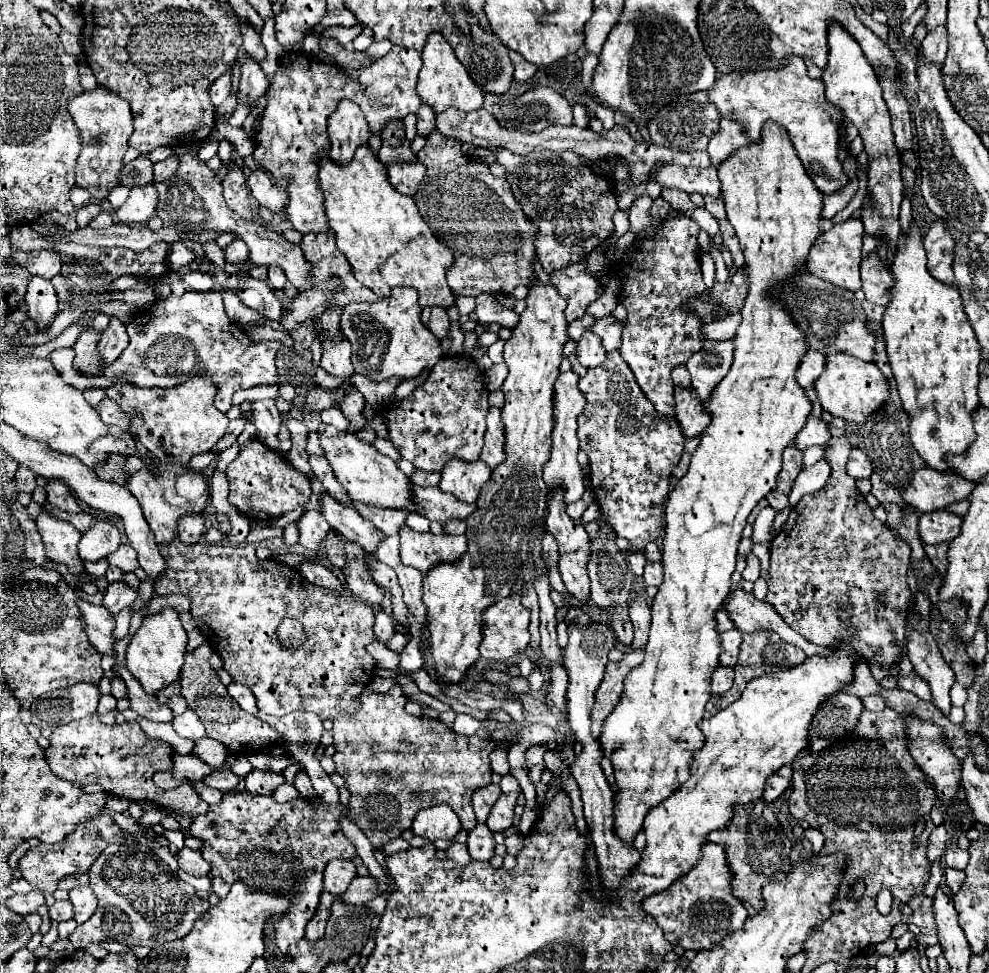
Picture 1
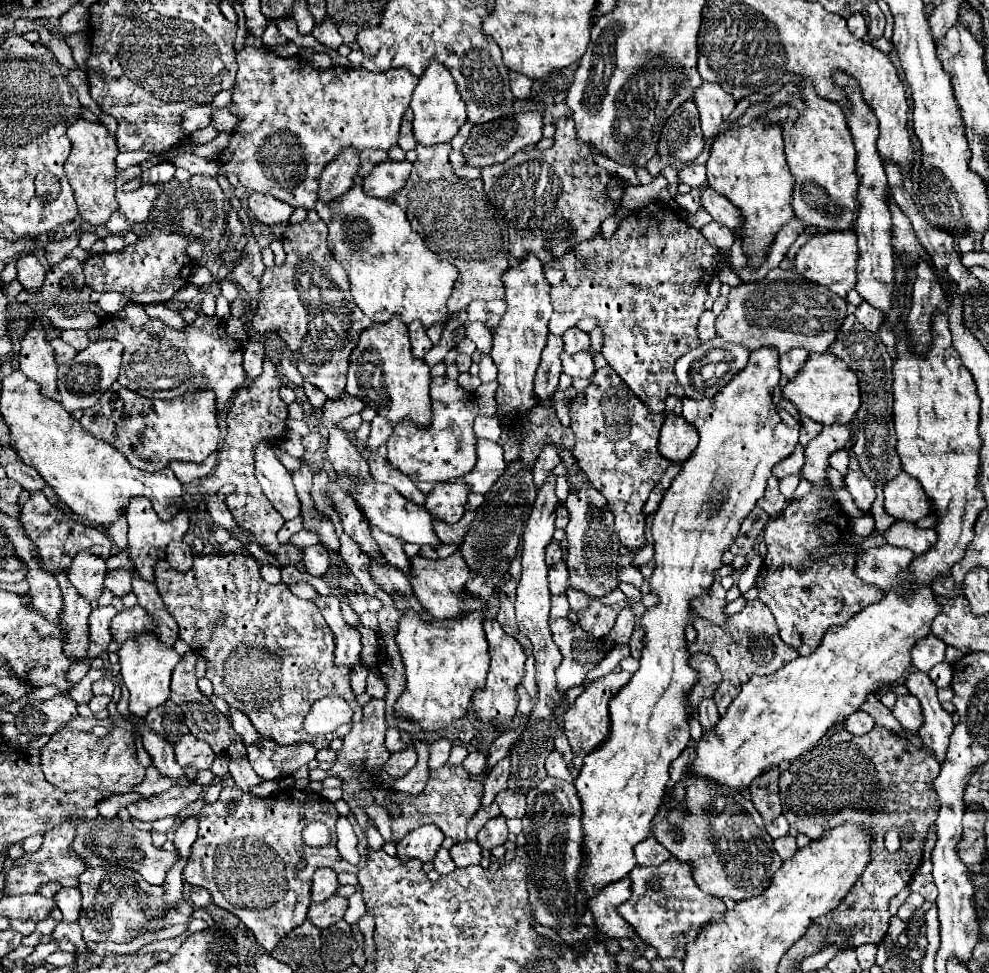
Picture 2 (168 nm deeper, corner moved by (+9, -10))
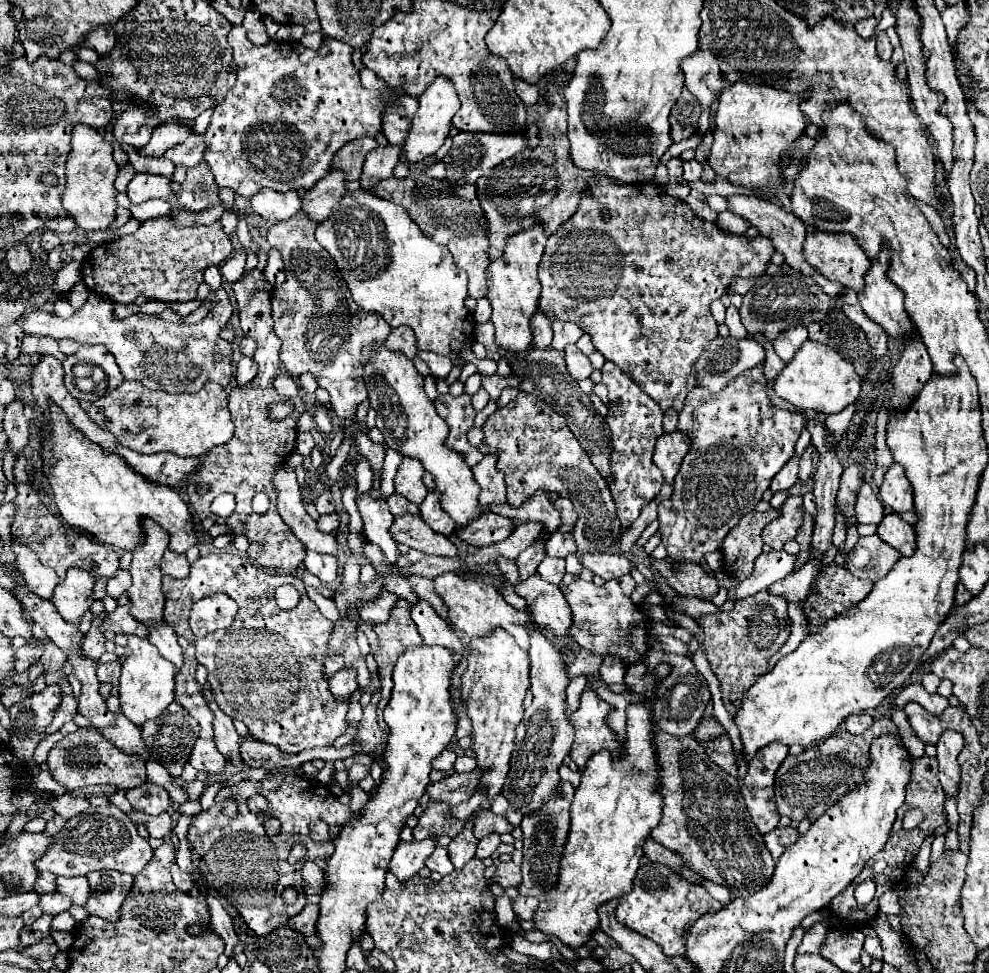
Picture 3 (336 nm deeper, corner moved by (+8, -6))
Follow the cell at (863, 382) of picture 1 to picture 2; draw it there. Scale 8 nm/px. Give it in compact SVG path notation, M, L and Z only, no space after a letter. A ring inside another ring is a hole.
M810 353L798 375L780 389L780 397L788 399L804 417L822 425L850 423L860 407L858 377L846 367L842 359L832 353Z

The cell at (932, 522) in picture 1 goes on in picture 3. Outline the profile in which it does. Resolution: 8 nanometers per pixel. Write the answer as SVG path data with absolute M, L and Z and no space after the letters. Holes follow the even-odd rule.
M889 513L883 517L883 521L877 527L877 535L891 547L899 549L903 557L911 557L915 551L915 543L917 543L915 527L903 521L897 513Z

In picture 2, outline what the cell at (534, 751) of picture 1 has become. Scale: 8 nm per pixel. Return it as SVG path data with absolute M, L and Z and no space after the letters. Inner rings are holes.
M502 759L496 763L496 767L490 771L490 775L484 781L484 795L482 795L482 807L488 807L494 801L494 795L506 789L506 779L510 771L510 759Z

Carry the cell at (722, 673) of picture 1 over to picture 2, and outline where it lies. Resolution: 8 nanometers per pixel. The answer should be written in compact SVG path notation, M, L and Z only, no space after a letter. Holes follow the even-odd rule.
M704 699L702 701L702 707L698 709L698 721L700 721L704 733L708 733L716 727L716 723L720 721L720 713L714 707L714 699Z

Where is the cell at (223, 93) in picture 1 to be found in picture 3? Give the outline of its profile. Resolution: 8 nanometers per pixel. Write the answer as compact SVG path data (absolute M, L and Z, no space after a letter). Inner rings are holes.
M171 119L153 129L151 141L139 149L141 155L161 157L169 147L183 143L193 133L193 123L185 119Z

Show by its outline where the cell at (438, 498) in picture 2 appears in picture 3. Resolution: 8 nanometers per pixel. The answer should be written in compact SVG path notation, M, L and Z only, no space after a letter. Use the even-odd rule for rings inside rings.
M439 491L427 493L427 497L423 499L423 503L419 507L421 507L421 515L423 515L425 523L433 531L443 533L443 535L451 535L451 531L455 529L455 521L443 511L443 507L439 503Z

